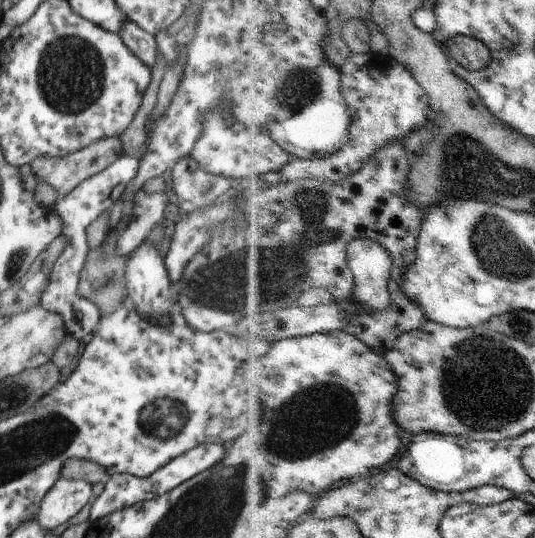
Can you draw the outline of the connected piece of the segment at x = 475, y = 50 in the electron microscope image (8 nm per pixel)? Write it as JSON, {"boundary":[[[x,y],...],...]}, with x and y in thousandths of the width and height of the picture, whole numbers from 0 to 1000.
{"boundary":[[[852,67],[834,86],[841,95],[843,108],[854,108],[880,132],[907,128],[921,113],[920,95],[899,74],[880,67]]]}

